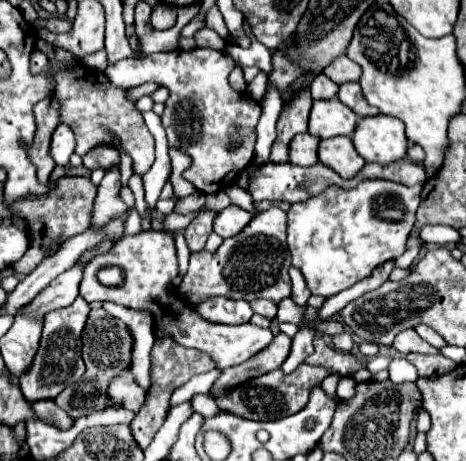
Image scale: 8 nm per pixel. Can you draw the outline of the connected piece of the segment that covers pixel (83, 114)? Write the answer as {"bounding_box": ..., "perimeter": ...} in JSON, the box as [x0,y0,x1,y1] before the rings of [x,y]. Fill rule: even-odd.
{"bounding_box":[55,62,155,176],"perimeter":[[[75,62],[69,66],[61,66],[61,72],[55,76],[55,96],[61,102],[61,118],[65,124],[71,126],[77,138],[75,152],[79,156],[87,154],[99,144],[115,146],[115,138],[119,138],[121,150],[131,156],[133,160],[133,172],[143,176],[153,160],[155,160],[155,140],[149,134],[143,116],[135,108],[135,100],[127,98],[127,90],[113,86],[113,82],[105,76],[105,72],[85,66],[83,62]]]}

